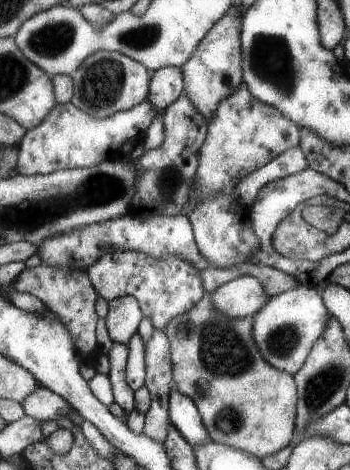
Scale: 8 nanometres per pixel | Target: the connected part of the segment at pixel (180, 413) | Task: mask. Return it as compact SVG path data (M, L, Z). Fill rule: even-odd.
M172 388L170 391L168 412L170 423L192 446L213 442L209 437L208 429L205 427L196 402L177 388Z

